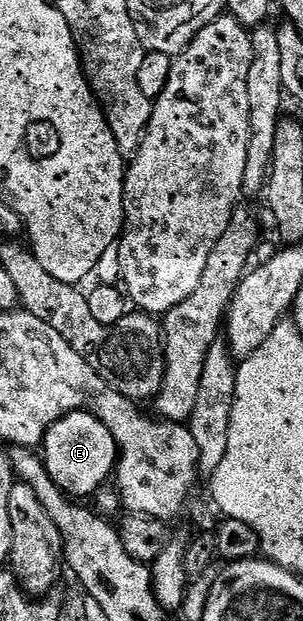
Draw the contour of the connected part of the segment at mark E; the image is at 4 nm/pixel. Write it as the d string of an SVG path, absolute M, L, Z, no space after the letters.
M72 411L64 415L45 435L43 462L51 481L70 497L96 496L105 482L114 474L119 452L117 442L103 421L89 411Z

